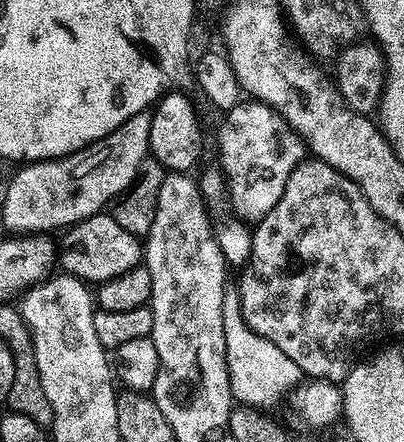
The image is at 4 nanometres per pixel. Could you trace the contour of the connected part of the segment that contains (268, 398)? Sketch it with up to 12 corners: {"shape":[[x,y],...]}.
{"shape":[[237,288],[222,314],[231,398],[270,407],[303,373],[247,327]]}

